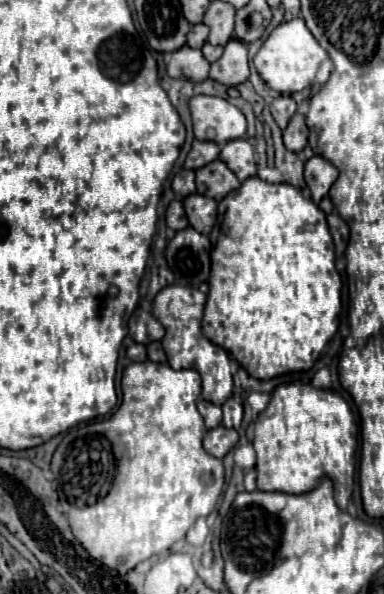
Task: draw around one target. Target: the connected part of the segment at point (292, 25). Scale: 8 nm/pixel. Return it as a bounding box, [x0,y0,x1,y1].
[254,18,328,92]

